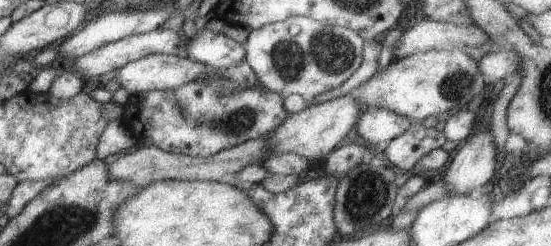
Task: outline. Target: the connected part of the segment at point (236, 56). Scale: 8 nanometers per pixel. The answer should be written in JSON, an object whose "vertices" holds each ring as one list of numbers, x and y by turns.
{"vertices":[[204,28,192,39,186,39,188,57,192,61,197,61,214,69,228,69,237,66,245,60,246,50,242,43,235,42,232,38,225,36,223,33,214,34]]}

